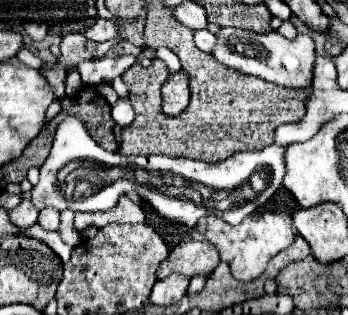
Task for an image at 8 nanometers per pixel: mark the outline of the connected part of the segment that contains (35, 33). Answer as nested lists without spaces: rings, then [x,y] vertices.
[[[29,22],[29,24],[25,24],[25,32],[29,34],[31,40],[43,40],[47,36],[47,26],[45,24]]]

